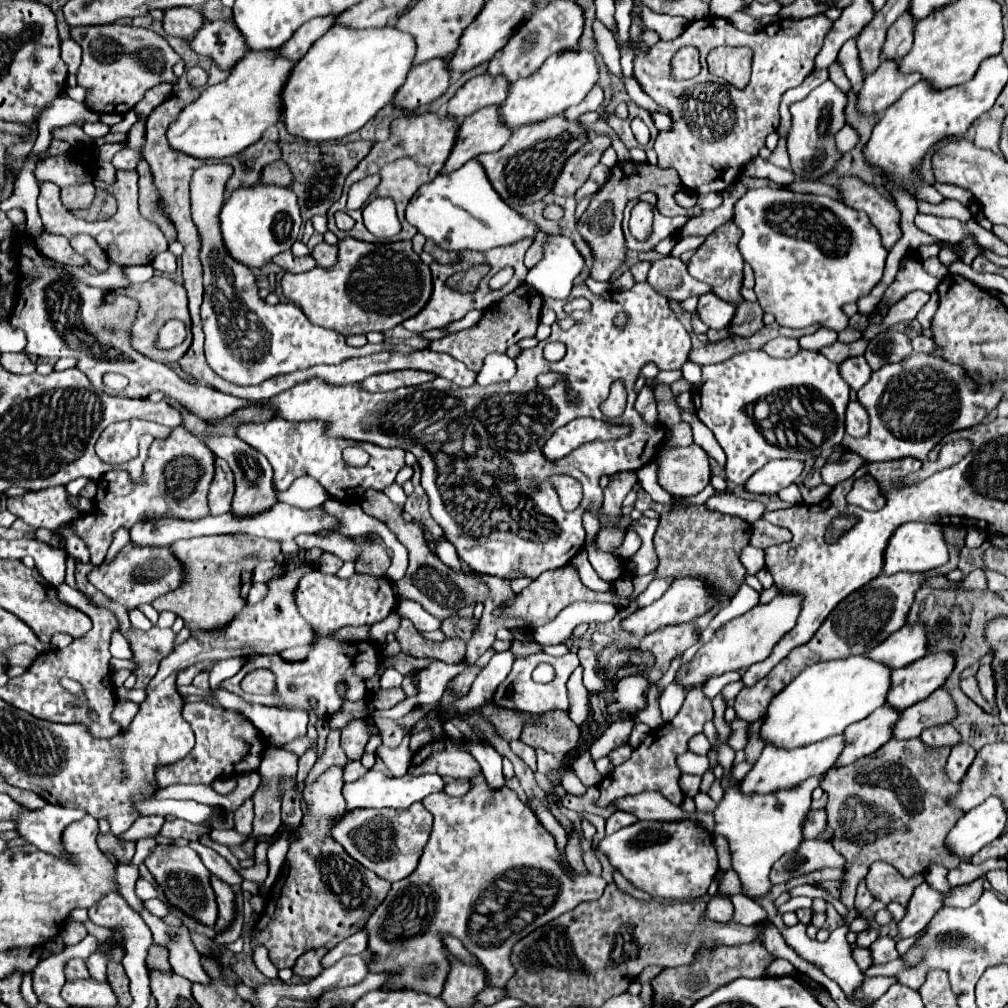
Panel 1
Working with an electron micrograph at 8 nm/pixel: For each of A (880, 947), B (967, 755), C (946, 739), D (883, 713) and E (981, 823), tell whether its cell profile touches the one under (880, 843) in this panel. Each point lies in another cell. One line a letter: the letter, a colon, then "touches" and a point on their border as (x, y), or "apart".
A: apart
B: touches (943, 769)
C: touches (932, 746)
D: touches (864, 756)
E: touches (945, 839)

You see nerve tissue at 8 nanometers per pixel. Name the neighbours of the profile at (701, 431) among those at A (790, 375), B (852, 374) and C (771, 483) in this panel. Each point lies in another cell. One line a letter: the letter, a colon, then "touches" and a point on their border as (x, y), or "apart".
A: touches (714, 436)
B: apart
C: apart

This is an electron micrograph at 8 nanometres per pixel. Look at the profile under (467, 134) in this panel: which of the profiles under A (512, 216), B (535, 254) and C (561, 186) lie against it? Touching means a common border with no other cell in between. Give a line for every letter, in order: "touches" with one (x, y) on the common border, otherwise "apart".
A: touches (458, 168)
B: apart
C: apart

